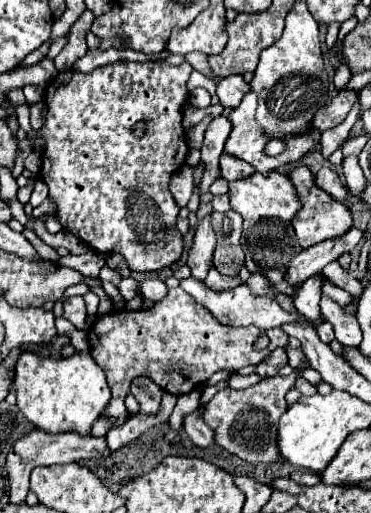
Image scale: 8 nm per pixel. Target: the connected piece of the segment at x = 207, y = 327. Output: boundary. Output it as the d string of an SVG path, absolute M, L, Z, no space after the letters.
M180 287L170 289L168 295L158 301L152 309L144 311L110 311L100 315L88 333L90 353L94 361L104 369L108 387L112 391L112 401L106 407L104 415L116 419L116 425L124 423L126 407L124 399L130 393L130 381L138 375L148 375L154 379L164 391L174 395L190 393L192 387L198 387L216 371L238 371L244 365L258 365L270 351L276 347L288 345L288 335L274 327L268 329L270 345L262 351L254 351L252 345L258 339L258 327L228 327L216 323L206 307L200 307Z

